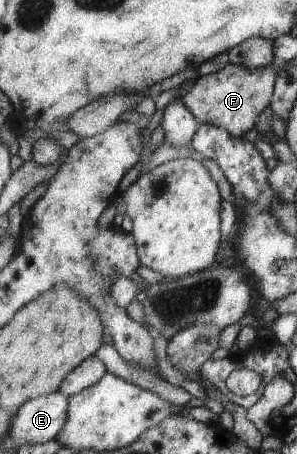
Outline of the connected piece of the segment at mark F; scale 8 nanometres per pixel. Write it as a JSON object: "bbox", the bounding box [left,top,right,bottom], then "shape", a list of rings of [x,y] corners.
{"bbox":[182,61,280,139],"shape":[[[273,61],[266,68],[245,68],[229,63],[215,74],[197,77],[182,96],[184,104],[201,124],[214,124],[228,130],[235,138],[242,139],[246,132],[257,127],[262,112],[273,104],[280,67],[278,61]]]}

